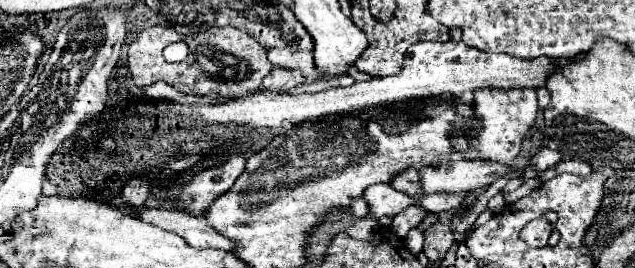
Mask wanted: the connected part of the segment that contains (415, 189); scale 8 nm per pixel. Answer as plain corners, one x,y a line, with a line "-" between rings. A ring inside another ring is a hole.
405,170
405,172
401,172
397,178
395,178
395,182
393,182
393,188
395,190
399,190
399,192
405,192
407,196
411,196
413,200
417,200
417,198
423,198
425,194
421,192
421,182
419,182
419,172
417,170

